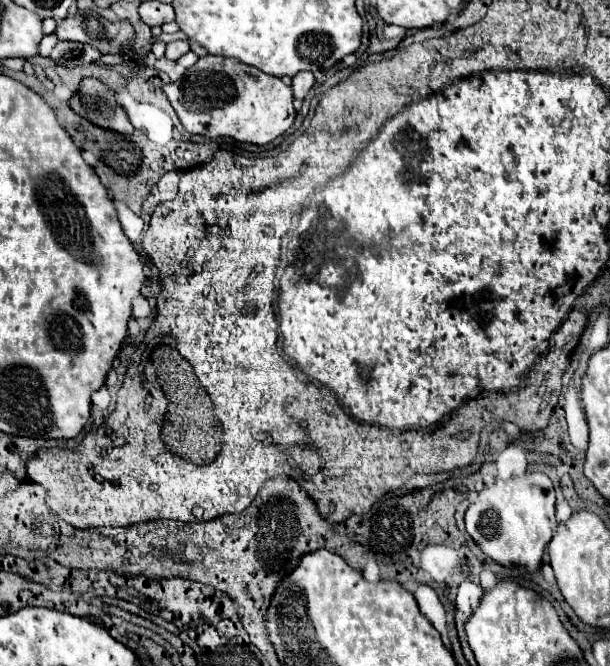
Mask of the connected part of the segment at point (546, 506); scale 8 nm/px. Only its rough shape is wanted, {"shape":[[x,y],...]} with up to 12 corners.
{"shape":[[542,472],[496,480],[466,530],[502,566],[544,564],[556,526]]}

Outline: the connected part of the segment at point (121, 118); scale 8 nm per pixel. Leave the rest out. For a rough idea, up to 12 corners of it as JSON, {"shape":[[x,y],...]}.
{"shape":[[82,78],[70,108],[88,122],[134,132],[114,90]]}

